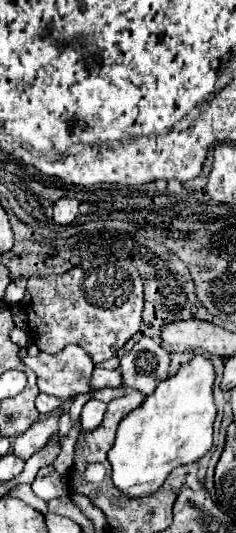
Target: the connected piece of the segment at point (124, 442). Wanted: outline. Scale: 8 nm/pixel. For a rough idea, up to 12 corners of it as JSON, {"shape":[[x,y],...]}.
{"shape":[[193,356],[117,430],[113,484],[151,496],[213,446],[213,364]]}

